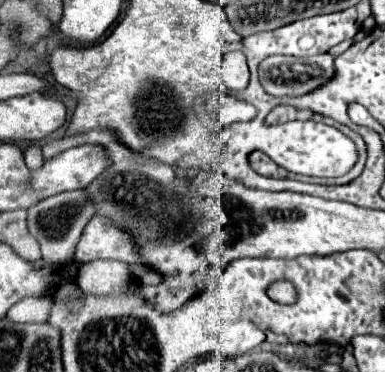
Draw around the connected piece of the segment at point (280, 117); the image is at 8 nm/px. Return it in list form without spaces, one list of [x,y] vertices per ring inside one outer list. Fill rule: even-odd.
[[[280,104],[276,106],[270,114],[268,114],[268,124],[276,124],[276,122],[290,122],[290,120],[316,120],[316,122],[326,122],[330,126],[336,126],[338,130],[344,132],[344,126],[340,126],[340,122],[332,120],[332,118],[326,118],[322,114],[316,114],[312,110],[306,110],[306,108],[296,108],[296,106],[290,106],[290,104]]]

